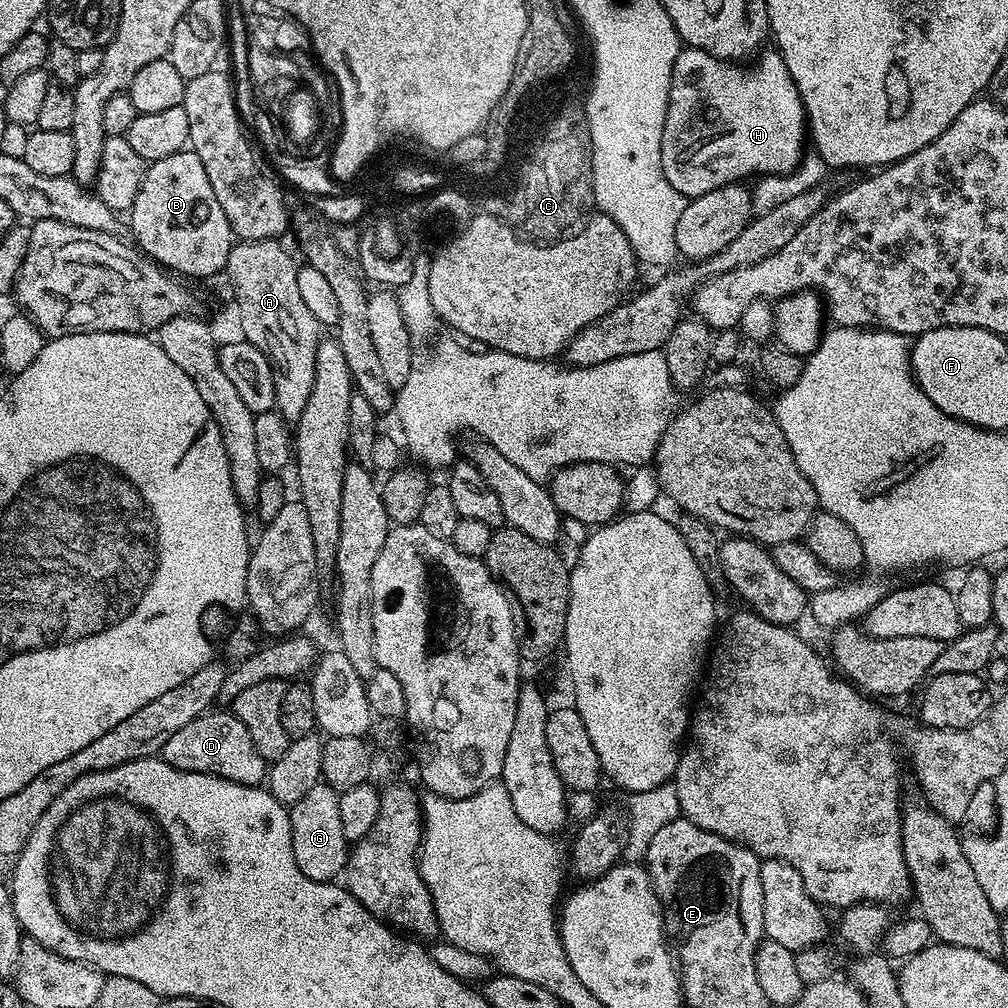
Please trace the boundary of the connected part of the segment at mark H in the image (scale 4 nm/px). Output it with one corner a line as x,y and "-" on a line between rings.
681,47
678,58
674,62
666,122
662,130
662,170
666,174
666,182
670,182
670,186
674,186
674,190
678,190
678,194
682,194
685,198
695,198
702,194
710,194
710,190
718,190
727,184
747,181
747,176
752,176
751,178
780,176
784,172
793,172
795,168
800,167
800,159
806,155
807,132
808,121
804,114
804,103
798,94
798,86
794,86
794,78
790,78
790,70
786,70
786,62
780,52
775,50
761,51
751,63
747,66
741,66
736,62
719,60
717,56
710,55
706,50

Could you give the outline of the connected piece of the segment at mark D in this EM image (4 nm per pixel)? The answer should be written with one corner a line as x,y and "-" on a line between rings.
209,710
203,716
194,718
194,722
182,726
182,730
177,730
167,740
162,759
178,770
221,776
239,784
263,785
266,780
266,761
262,754
258,754
246,726
242,726
242,722
231,711
216,711

